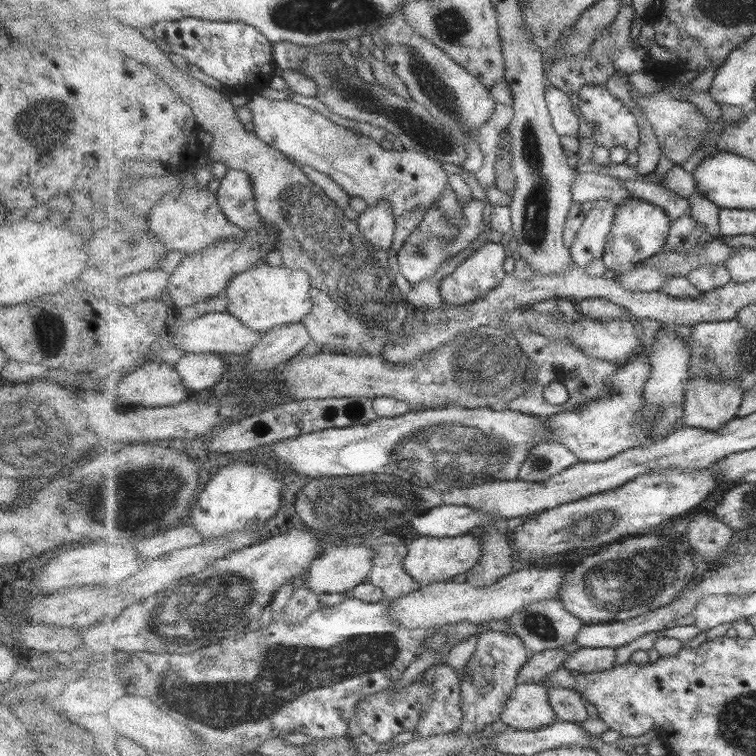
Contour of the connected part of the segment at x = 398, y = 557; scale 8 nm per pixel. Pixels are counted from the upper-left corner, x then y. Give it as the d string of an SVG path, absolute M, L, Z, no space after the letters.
M390 543L376 548L376 560L369 582L383 589L388 601L403 598L422 587L404 565L410 551L409 545Z

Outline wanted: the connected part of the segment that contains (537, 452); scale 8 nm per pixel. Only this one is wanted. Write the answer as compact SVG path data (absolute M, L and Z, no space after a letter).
M546 442L537 445L521 469L520 478L529 482L545 482L566 468L582 461L565 444Z

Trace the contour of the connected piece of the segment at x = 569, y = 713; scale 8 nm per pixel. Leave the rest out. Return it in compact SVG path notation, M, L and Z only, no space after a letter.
M563 687L548 689L553 710L560 719L567 722L587 720L587 708L584 699L577 691Z

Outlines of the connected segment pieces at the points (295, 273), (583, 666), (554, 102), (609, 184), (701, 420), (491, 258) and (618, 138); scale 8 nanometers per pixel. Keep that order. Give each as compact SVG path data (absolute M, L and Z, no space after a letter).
M266 262L238 274L229 281L223 295L227 297L227 312L236 316L245 326L266 333L277 327L303 322L313 308L310 295L312 278L307 271L269 266Z
M580 648L569 656L569 661L561 667L582 673L603 672L613 669L617 662L617 652L612 648Z
M547 82L546 101L552 114L553 126L561 136L581 138L581 122L574 102L561 89Z
M597 172L577 173L573 182L573 200L577 203L592 203L599 199L611 199L617 206L633 197L617 180Z
M695 376L690 380L687 390L689 392L686 392L684 424L691 428L711 430L711 432L721 430L731 420L738 418L737 412L744 404L744 392L739 382L721 382L721 379L713 379L709 376Z
M500 240L484 246L477 253L473 253L463 265L459 266L443 282L441 294L445 304L465 305L473 303L479 298L487 296L494 288L497 288L508 274L505 272L505 258L509 255L509 249L510 242L508 240Z
M589 84L584 86L580 92L578 108L586 118L588 126L592 123L597 125L593 128L593 138L596 140L596 144L608 150L616 146L625 147L631 153L638 150L642 136L639 117L634 113L634 105L626 104L615 98L606 85Z

